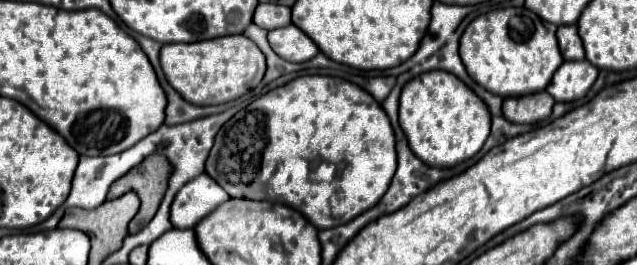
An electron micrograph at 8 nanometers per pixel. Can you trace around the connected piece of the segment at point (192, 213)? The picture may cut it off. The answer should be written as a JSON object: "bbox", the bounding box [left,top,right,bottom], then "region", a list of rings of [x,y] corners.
{"bbox":[171,173,229,229],"region":[[[201,173],[175,195],[171,203],[171,223],[177,229],[193,229],[225,201],[229,201],[229,195],[207,173]]]}

